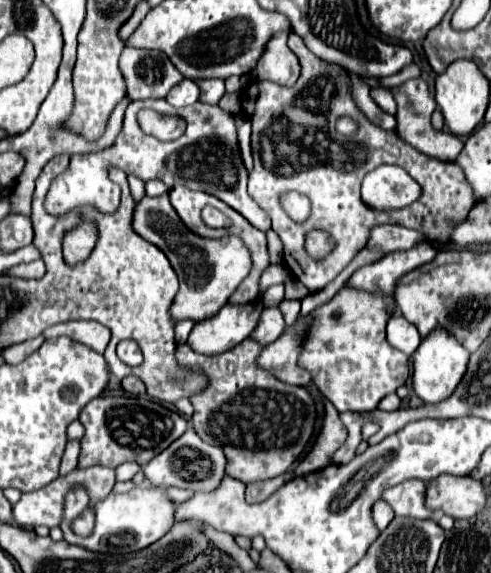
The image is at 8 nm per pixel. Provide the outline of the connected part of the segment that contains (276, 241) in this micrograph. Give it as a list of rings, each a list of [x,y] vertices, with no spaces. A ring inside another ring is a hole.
[[[267,231],[267,241],[269,241],[269,253],[271,253],[271,263],[279,263],[283,255],[283,245],[281,239],[277,237],[275,231]]]

